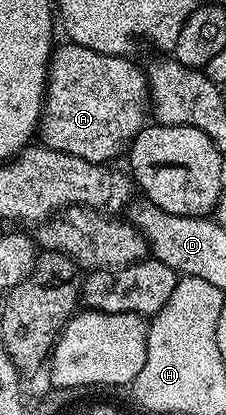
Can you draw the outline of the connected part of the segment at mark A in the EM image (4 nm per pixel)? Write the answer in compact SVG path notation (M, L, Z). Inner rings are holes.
M57 44L48 62L48 84L44 91L42 120L38 126L38 137L49 149L69 153L78 159L93 163L108 163L111 157L125 152L132 138L144 128L144 109L150 105L150 83L145 70L139 69L127 56L114 53L99 53L90 47Z

